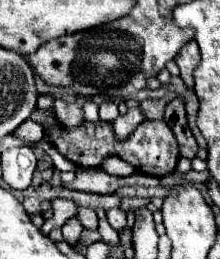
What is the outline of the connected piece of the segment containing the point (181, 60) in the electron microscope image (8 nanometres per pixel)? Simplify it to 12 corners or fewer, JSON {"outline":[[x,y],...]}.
{"outline":[[189,40],[175,62],[187,86],[193,86],[193,68],[199,64],[199,48]]}

